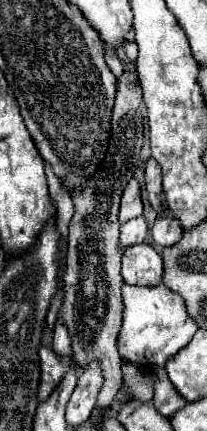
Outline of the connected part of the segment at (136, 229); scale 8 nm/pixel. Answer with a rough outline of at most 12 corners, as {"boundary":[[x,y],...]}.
{"boundary":[[136,217],[122,225],[120,243],[130,247],[148,235],[148,221]]}

